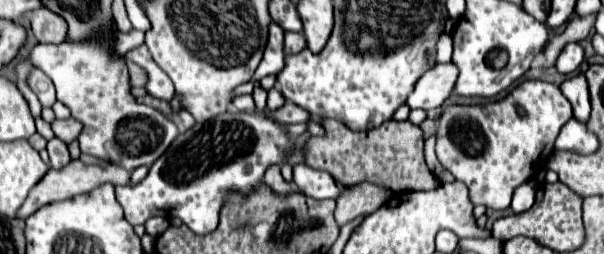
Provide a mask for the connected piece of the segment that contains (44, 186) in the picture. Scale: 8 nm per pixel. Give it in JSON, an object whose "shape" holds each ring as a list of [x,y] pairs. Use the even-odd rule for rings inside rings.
{"shape":[[[70,161],[70,165],[66,165],[62,171],[54,171],[50,169],[44,179],[32,189],[32,193],[28,195],[26,203],[22,205],[22,209],[18,211],[18,217],[26,219],[28,215],[32,215],[34,211],[38,211],[42,205],[48,203],[56,203],[56,201],[66,201],[70,197],[82,195],[82,193],[90,193],[92,189],[104,185],[104,183],[112,183],[112,185],[130,185],[130,171],[126,171],[124,167],[110,163],[108,167],[100,167],[100,165],[84,165],[82,161]]]}

